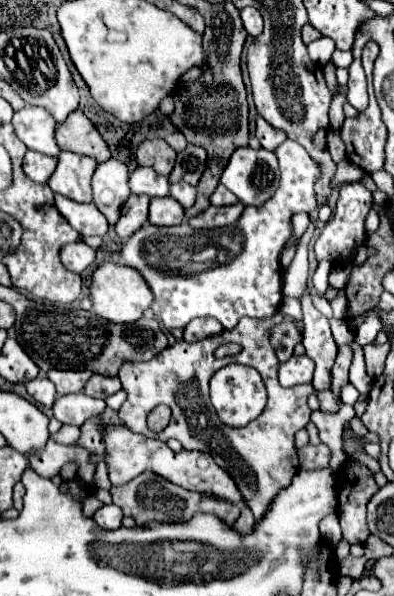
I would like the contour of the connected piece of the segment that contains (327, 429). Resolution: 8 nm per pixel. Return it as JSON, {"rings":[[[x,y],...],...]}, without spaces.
{"rings":[[[341,405],[339,413],[323,413],[323,411],[311,413],[311,421],[317,425],[321,441],[331,450],[329,465],[334,469],[340,469],[347,461],[347,456],[342,449],[341,431],[345,423],[349,423],[355,417],[357,413],[353,405]]]}

